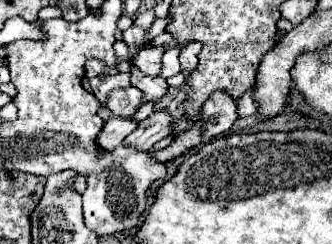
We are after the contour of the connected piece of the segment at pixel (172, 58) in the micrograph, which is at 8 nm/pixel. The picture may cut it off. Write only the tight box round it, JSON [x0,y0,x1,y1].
[159,44,188,79]

